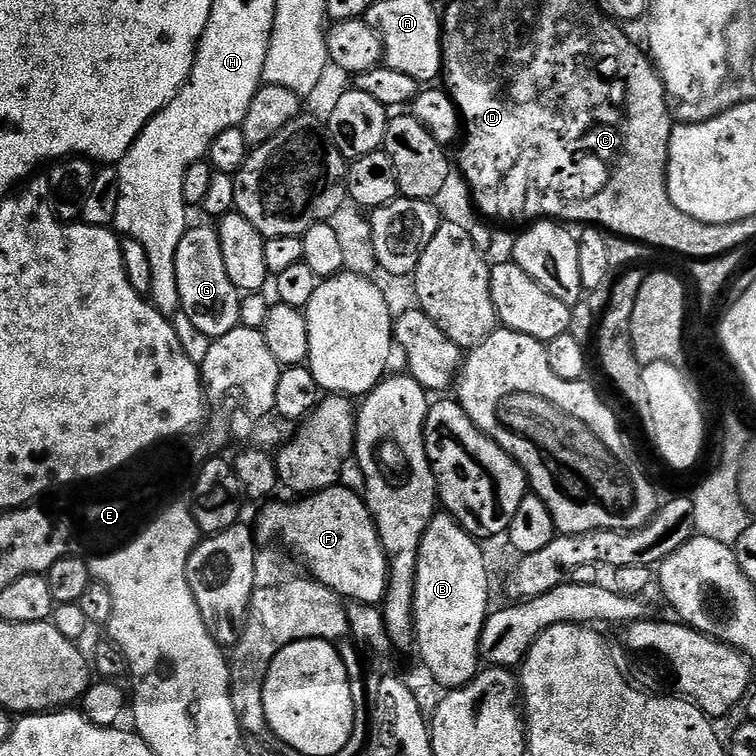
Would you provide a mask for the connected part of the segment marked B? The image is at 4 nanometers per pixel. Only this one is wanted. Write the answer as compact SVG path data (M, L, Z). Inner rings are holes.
M436 514L421 539L417 554L416 589L413 592L412 623L414 648L420 651L419 663L425 664L441 689L451 690L470 683L481 667L480 635L490 611L488 579L481 541L468 533L453 516Z

